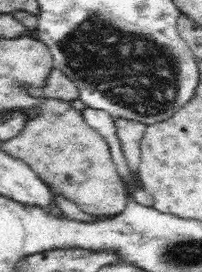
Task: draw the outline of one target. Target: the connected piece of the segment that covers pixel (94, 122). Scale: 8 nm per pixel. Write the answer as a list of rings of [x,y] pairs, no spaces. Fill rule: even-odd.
[[[89,107],[80,109],[80,116],[82,116],[84,123],[90,128],[94,128],[98,131],[98,133],[104,138],[104,141],[109,145],[112,159],[114,160],[114,164],[116,164],[118,173],[122,175],[123,181],[127,182],[128,180],[132,180],[134,174],[128,167],[128,162],[124,157],[120,142],[116,137],[114,122],[112,122],[113,117],[106,112],[90,109]]]

